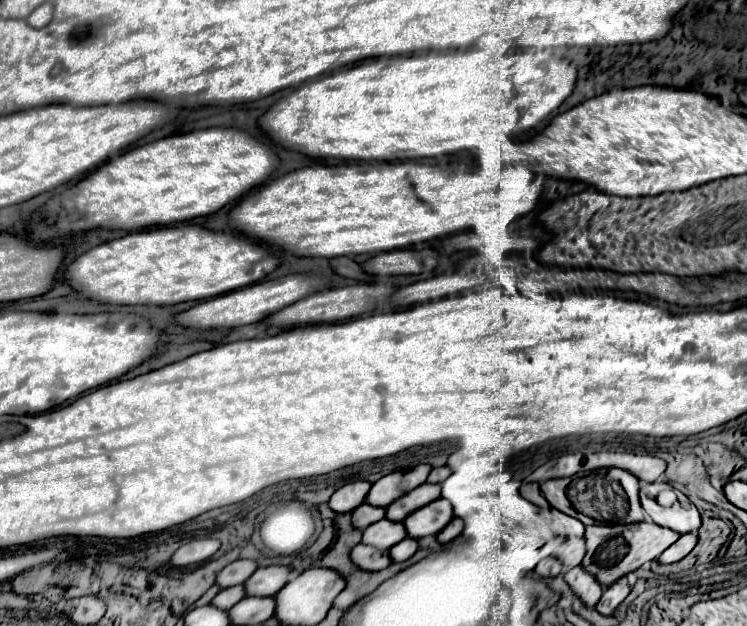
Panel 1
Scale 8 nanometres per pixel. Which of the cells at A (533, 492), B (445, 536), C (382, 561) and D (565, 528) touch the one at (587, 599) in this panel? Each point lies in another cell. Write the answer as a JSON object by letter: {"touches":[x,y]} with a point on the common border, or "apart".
{"A":"apart","B":"apart","C":"apart","D":"apart"}

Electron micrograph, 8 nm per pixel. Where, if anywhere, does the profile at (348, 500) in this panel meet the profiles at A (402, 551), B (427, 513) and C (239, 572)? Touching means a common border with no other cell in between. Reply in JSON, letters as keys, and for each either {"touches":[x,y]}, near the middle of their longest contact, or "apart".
{"A":"apart","B":"apart","C":"apart"}

